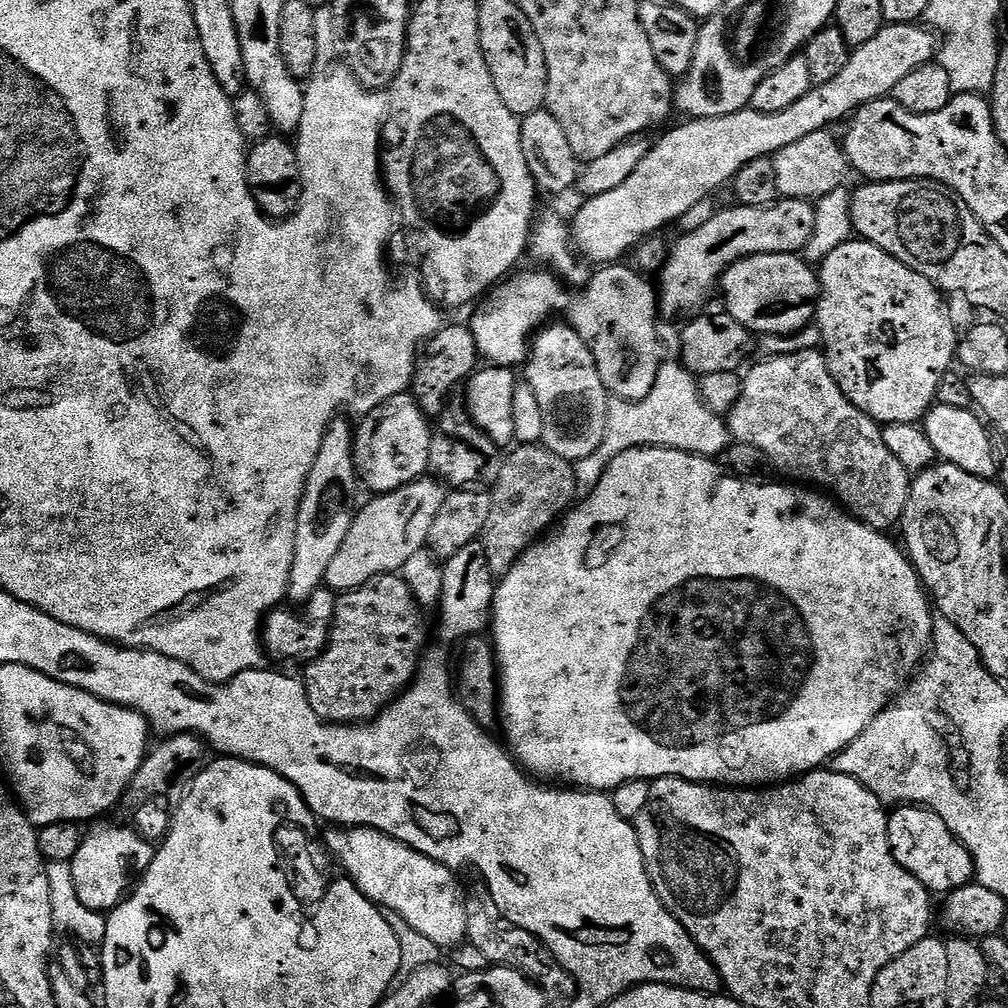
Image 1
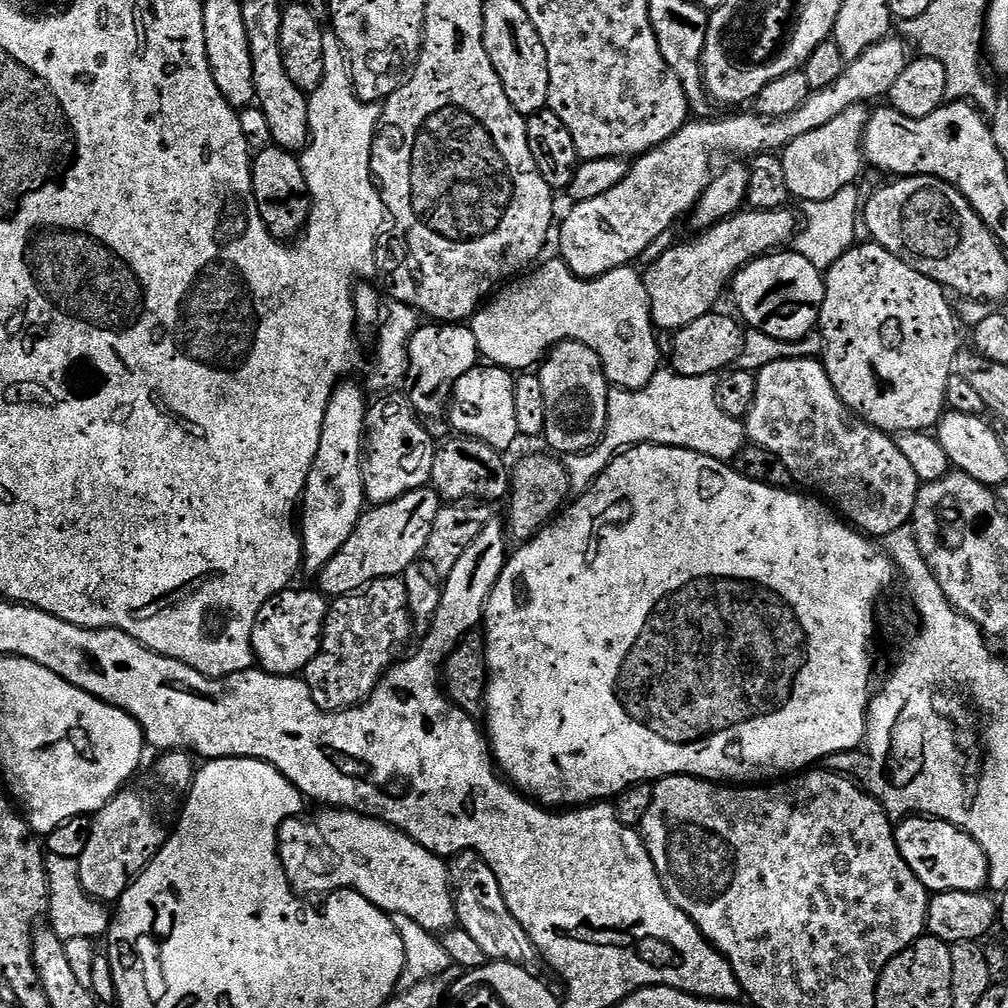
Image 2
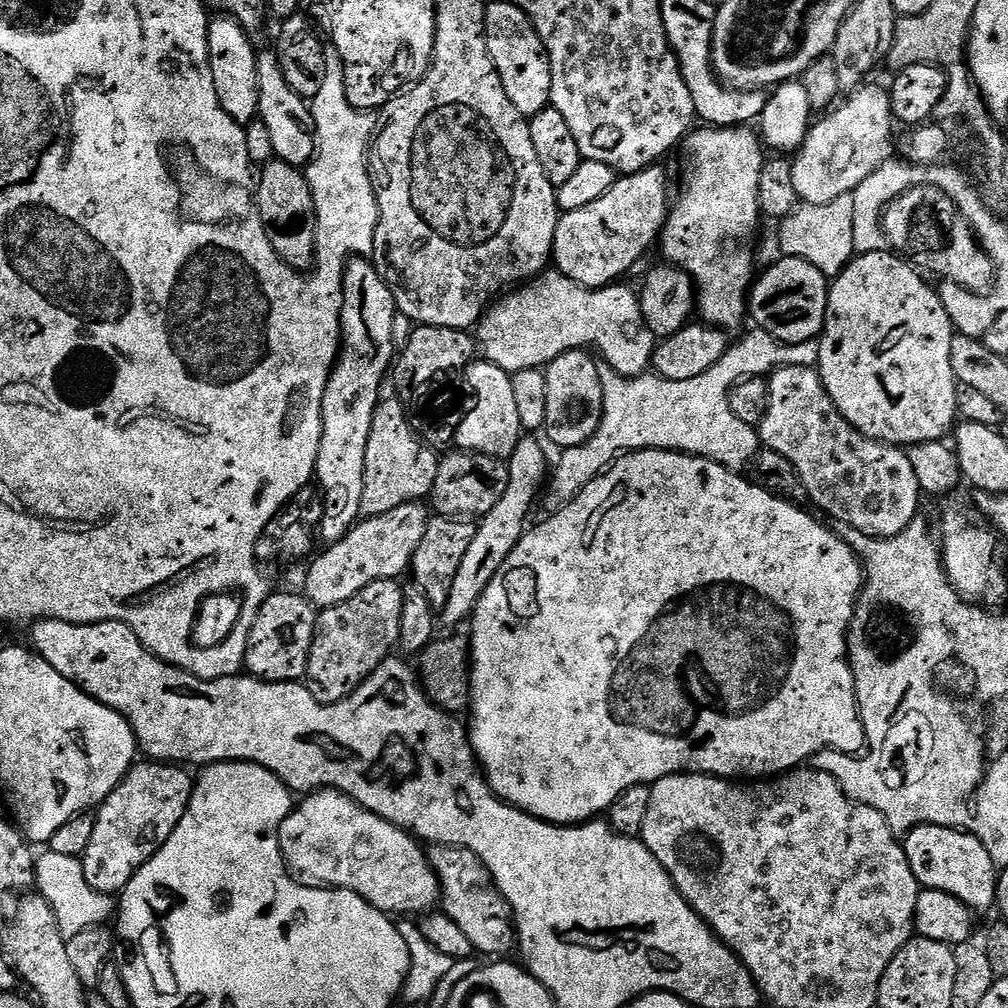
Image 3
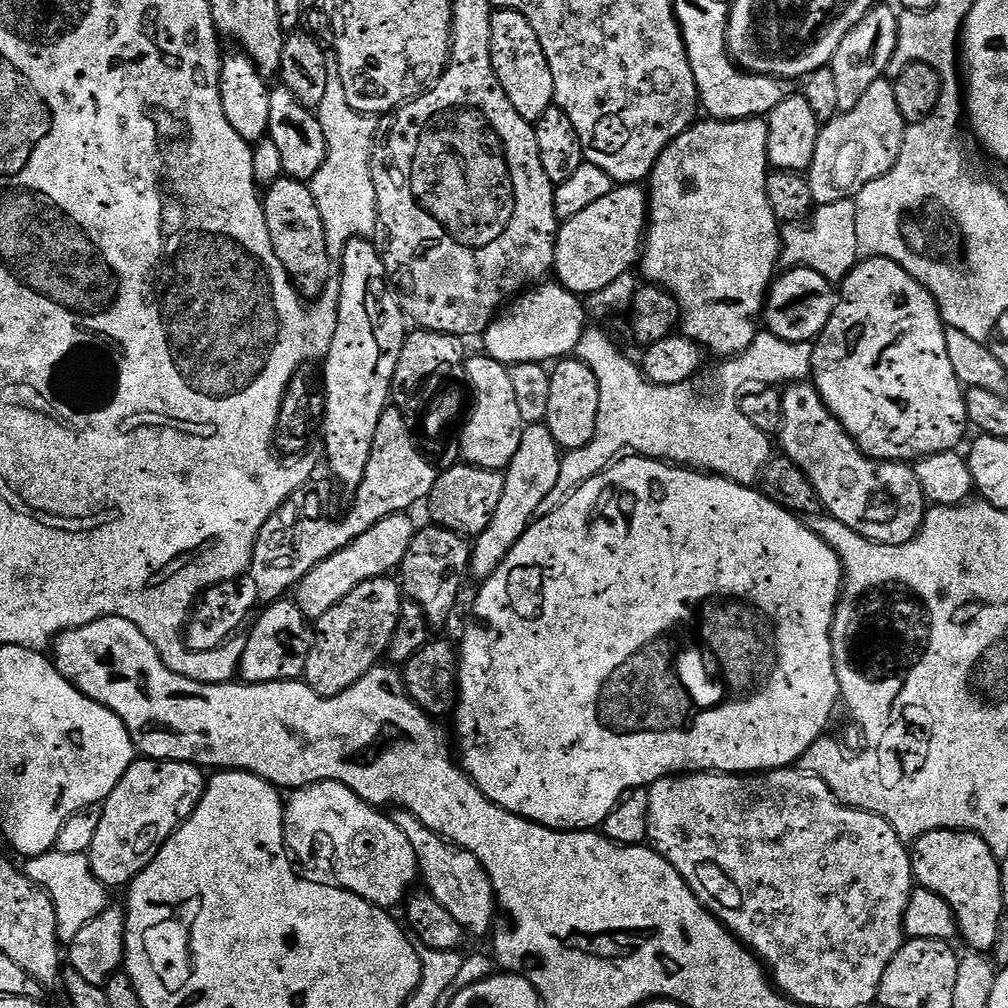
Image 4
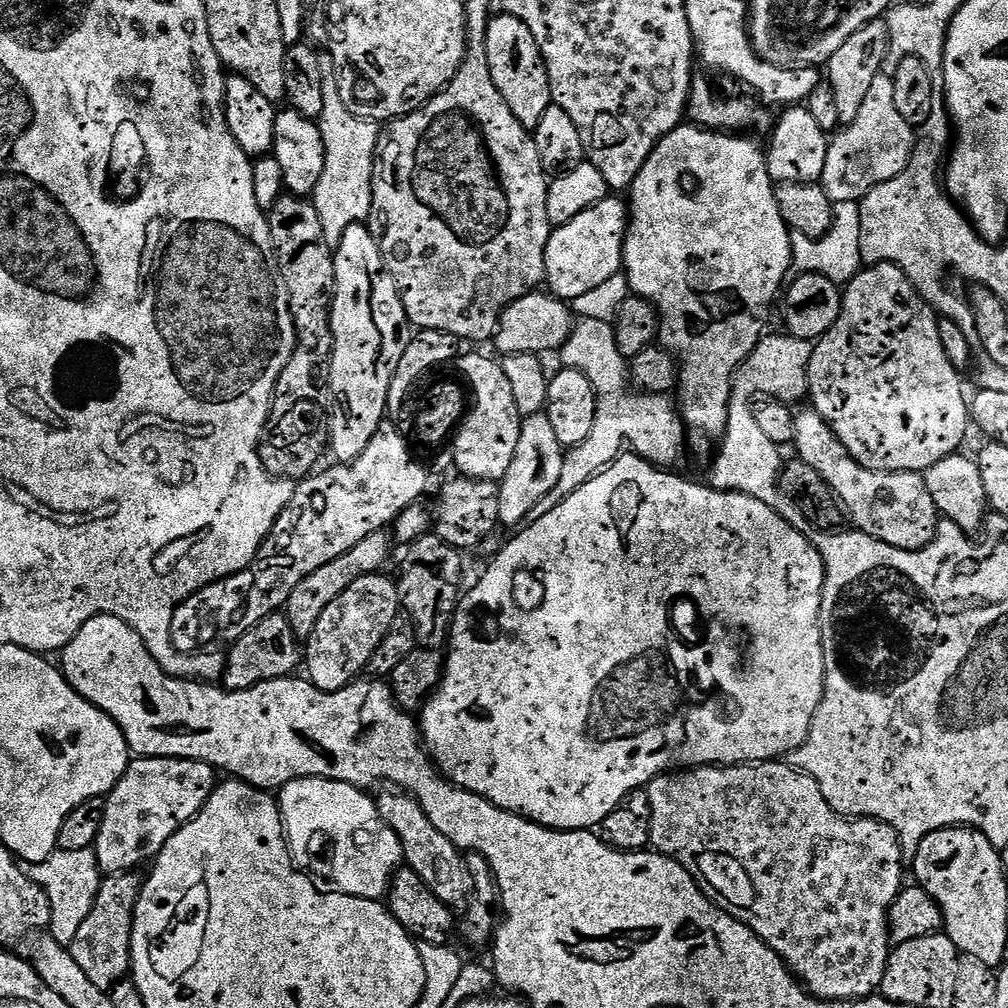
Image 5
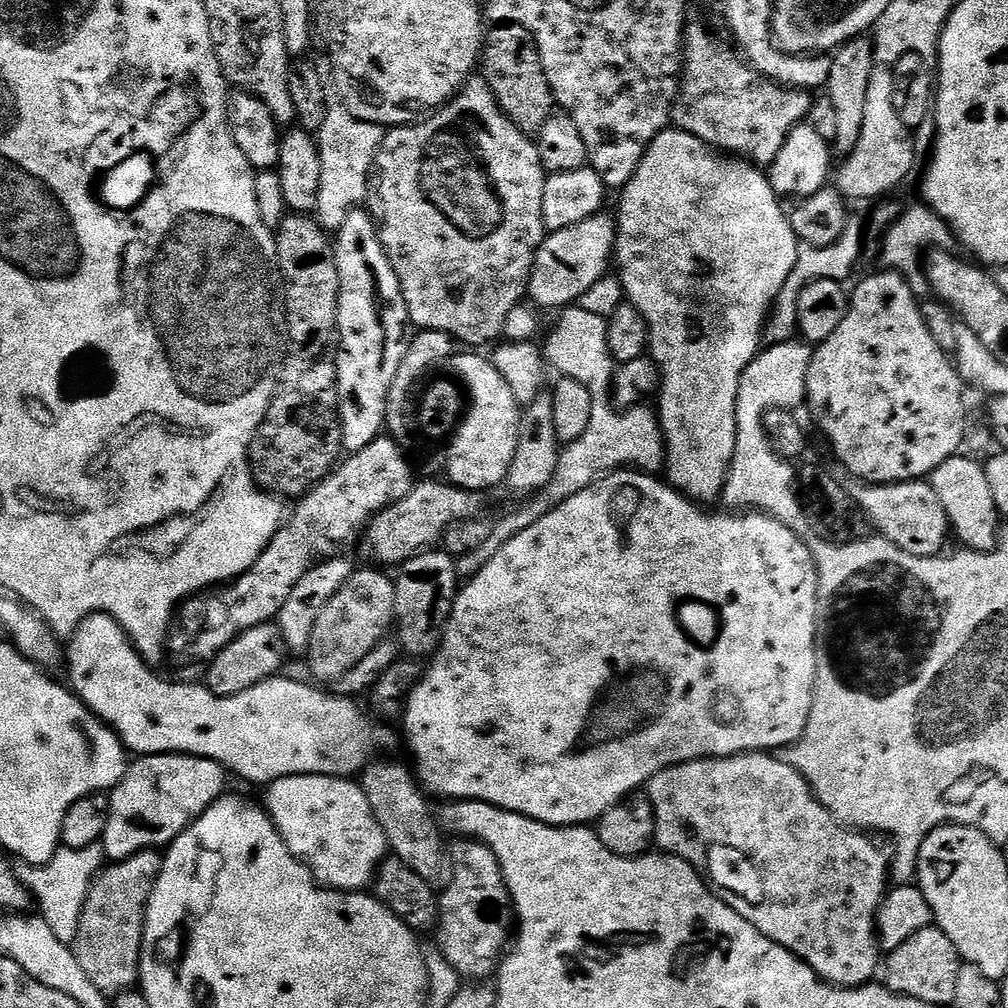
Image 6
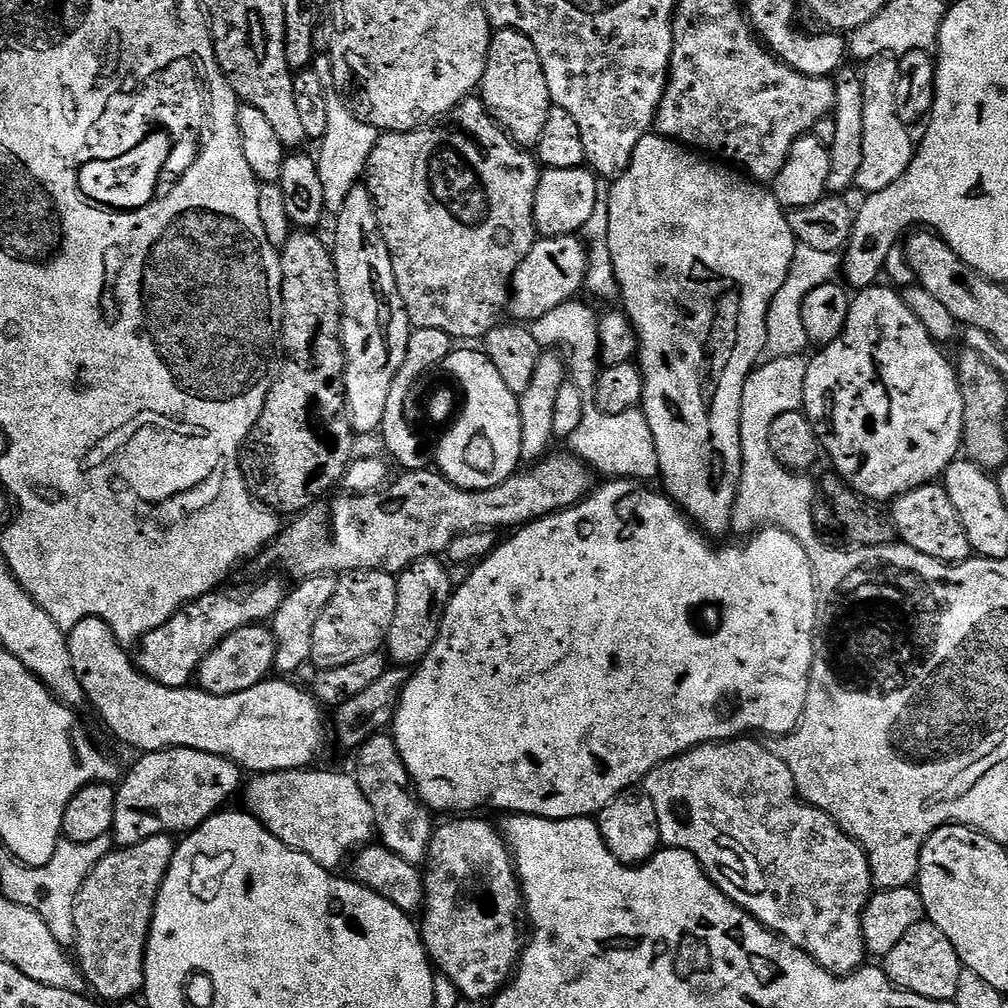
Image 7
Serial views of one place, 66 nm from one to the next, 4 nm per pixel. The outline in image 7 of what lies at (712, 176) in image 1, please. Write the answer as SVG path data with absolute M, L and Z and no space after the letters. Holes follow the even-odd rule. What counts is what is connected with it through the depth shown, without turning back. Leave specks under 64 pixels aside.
M579 235L546 236L522 258L510 285L510 316L516 322L531 322L550 314L562 302L579 297L587 274L589 249Z

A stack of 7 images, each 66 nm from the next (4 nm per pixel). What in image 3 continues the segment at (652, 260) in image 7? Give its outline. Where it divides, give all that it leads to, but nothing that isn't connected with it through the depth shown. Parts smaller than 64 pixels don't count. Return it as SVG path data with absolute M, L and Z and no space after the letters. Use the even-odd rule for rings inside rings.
M700 126L688 133L683 148L688 163L684 193L671 205L658 248L664 251L667 263L691 276L694 304L703 323L725 330L743 329L750 312L754 272L752 276L752 252L740 240L750 239L762 221L758 202L758 178L766 159L760 153L762 140L748 126Z

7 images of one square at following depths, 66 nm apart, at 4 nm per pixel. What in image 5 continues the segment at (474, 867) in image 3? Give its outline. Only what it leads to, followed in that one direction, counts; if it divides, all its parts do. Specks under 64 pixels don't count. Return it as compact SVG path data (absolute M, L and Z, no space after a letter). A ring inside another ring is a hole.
M403 790L381 792L384 793L375 797L376 809L382 822L386 822L386 826L390 826L394 834L398 834L398 842L402 842L404 851L404 864L412 868L414 874L418 874L418 878L422 878L422 882L426 882L426 886L430 886L430 890L434 890L434 894L442 898L442 902L450 906L457 906L456 904L460 903L463 905L470 896L471 876L461 849L456 848L454 842L446 838L446 834L438 831L438 826L434 826L430 818L426 818L426 810L422 810L420 803L407 792Z

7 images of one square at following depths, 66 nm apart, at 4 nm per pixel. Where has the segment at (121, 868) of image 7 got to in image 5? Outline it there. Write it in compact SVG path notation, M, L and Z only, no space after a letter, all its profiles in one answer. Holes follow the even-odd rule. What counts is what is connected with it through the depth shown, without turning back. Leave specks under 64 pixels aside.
M135 871L118 872L108 874L100 881L100 889L94 898L94 906L90 914L86 914L86 922L78 929L78 935L70 945L70 951L74 962L78 962L79 968L85 972L86 978L94 982L94 986L111 990L120 980L125 979L132 970L132 927L134 926L134 914L136 903L140 897L141 877L136 877Z

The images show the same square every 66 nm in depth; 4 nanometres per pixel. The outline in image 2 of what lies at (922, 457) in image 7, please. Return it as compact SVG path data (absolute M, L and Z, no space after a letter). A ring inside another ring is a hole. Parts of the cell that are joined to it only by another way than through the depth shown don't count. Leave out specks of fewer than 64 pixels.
M857 243L826 271L826 298L818 325L824 333L824 369L838 390L838 398L879 432L928 432L939 425L946 411L946 384L954 374L956 353L962 346L958 316L941 284L918 274L880 244L867 243Z

